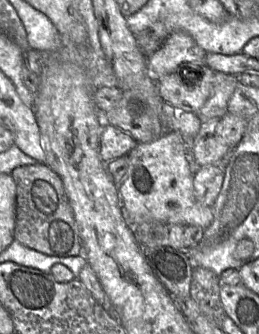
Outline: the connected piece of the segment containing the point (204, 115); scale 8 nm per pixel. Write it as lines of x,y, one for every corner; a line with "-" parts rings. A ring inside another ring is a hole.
215,72
211,93
197,113
201,122
221,118
228,112
228,102
238,82
238,75

